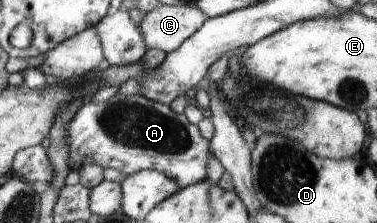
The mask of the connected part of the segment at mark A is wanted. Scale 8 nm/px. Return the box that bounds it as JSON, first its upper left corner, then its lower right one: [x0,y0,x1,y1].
[65,94,214,188]

